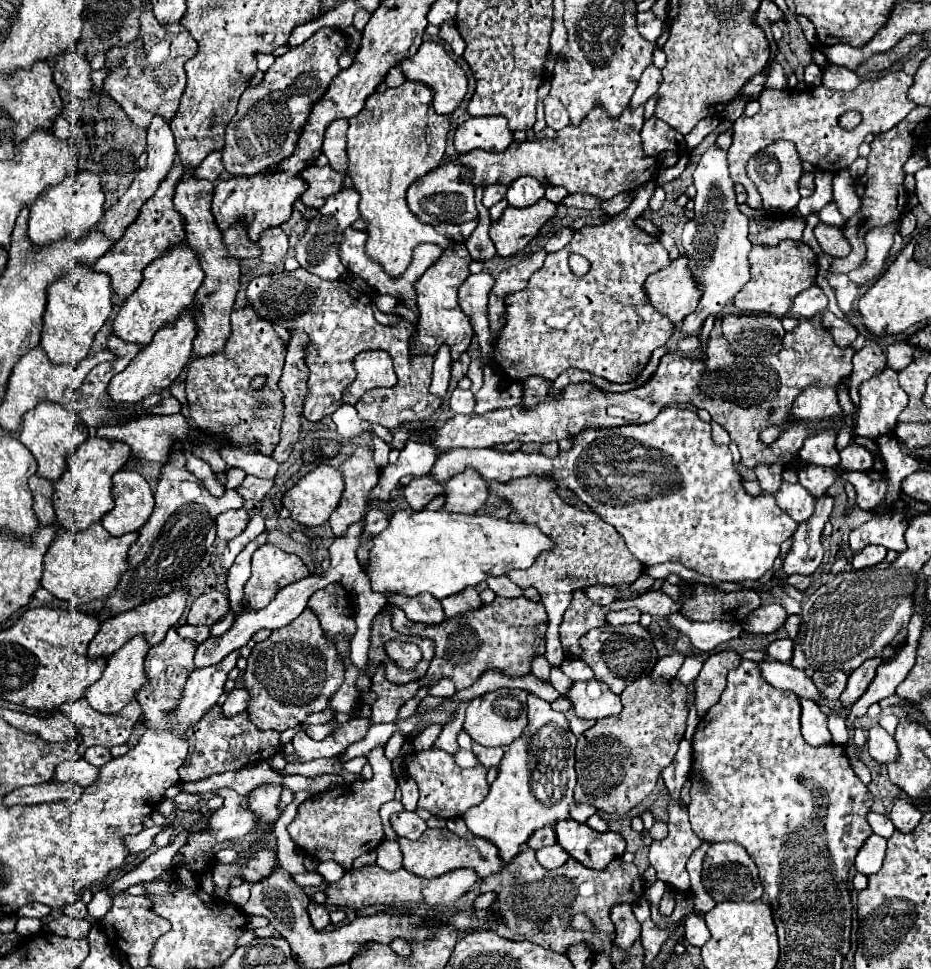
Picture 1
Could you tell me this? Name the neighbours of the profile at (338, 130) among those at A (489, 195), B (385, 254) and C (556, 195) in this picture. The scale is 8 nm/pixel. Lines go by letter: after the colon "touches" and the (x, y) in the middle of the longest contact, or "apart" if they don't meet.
A: apart
B: touches (345, 146)
C: apart

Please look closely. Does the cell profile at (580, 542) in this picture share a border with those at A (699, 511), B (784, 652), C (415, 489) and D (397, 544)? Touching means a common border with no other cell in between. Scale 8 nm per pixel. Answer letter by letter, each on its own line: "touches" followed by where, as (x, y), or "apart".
A: touches (618, 534)
B: apart
C: apart
D: touches (540, 553)

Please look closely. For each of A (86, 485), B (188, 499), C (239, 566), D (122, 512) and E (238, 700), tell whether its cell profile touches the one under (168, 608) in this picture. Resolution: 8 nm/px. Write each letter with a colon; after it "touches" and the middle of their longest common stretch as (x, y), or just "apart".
A: apart
B: touches (142, 602)
C: apart
D: apart
E: apart

